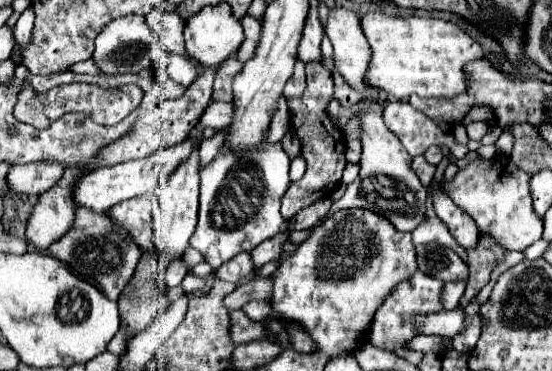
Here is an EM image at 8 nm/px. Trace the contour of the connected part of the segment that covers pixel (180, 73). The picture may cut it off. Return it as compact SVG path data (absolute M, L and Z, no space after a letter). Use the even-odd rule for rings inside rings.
M170 54L167 73L171 79L188 87L196 78L195 67L177 54Z

